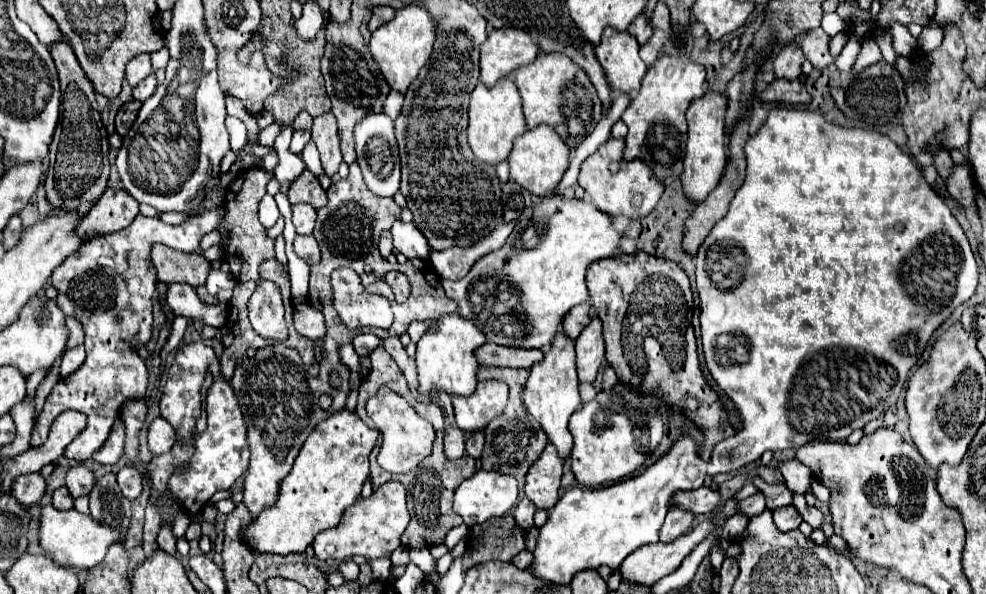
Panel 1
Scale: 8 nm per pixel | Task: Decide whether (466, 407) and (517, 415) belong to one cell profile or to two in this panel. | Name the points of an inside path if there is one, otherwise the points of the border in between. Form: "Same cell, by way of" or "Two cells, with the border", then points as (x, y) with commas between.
Two cells, with the border (477, 381), (496, 379), (505, 382), (509, 386), (509, 400), (504, 413), (494, 418), (483, 431)

